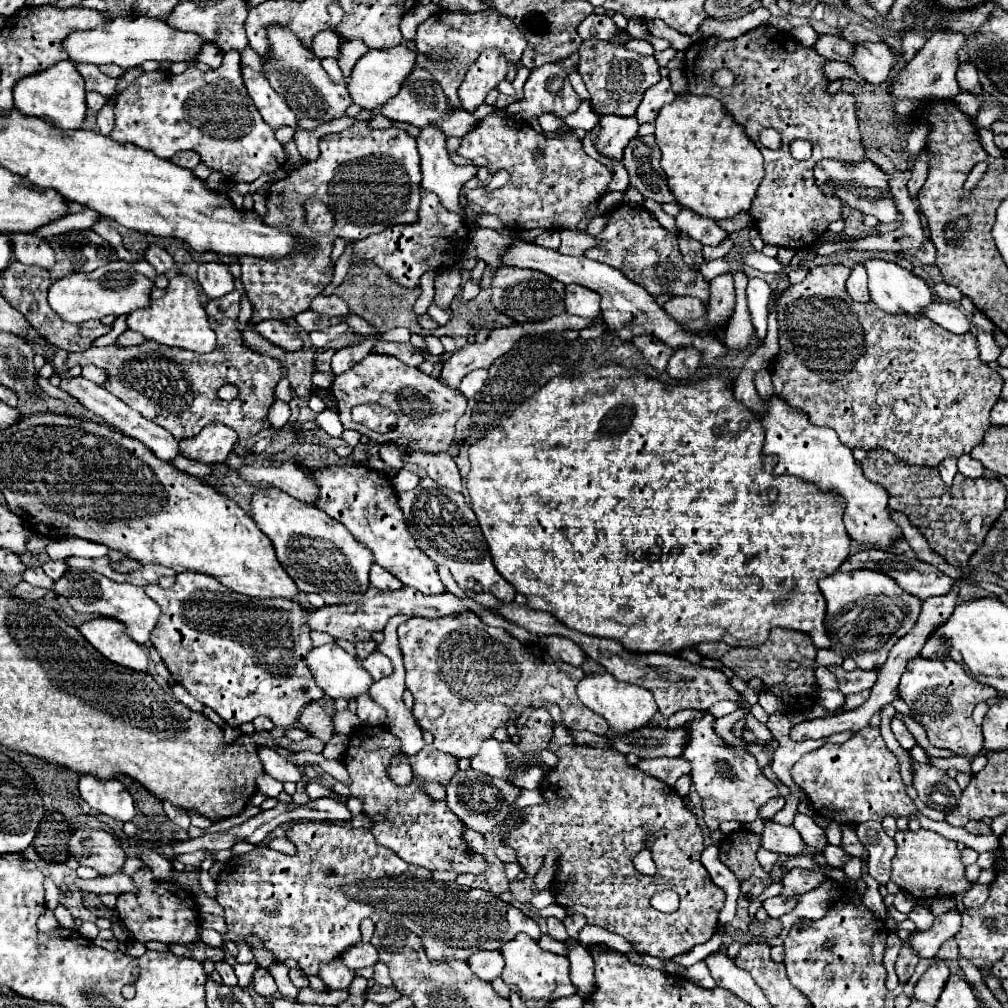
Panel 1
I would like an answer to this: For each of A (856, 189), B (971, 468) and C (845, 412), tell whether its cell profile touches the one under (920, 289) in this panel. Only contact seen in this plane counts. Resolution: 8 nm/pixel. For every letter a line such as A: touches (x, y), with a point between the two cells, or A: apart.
A: apart
B: apart
C: touches (895, 315)

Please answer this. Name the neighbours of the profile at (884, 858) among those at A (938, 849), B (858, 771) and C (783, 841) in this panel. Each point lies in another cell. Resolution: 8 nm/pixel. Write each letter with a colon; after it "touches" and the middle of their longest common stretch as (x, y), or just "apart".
A: touches (892, 857)
B: touches (870, 820)
C: apart

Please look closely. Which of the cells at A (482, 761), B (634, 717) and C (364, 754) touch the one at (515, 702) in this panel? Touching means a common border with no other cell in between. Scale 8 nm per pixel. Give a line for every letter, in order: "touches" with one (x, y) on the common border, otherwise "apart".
A: touches (480, 747)
B: touches (589, 708)
C: touches (444, 751)

